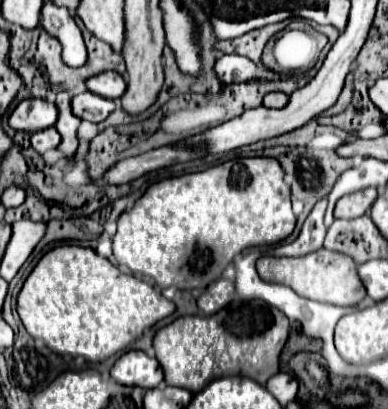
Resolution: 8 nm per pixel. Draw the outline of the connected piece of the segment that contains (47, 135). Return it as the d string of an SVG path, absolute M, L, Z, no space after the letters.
M48 127L44 131L32 133L32 147L38 153L44 153L48 149L56 149L60 145L60 133L56 131L56 127Z

